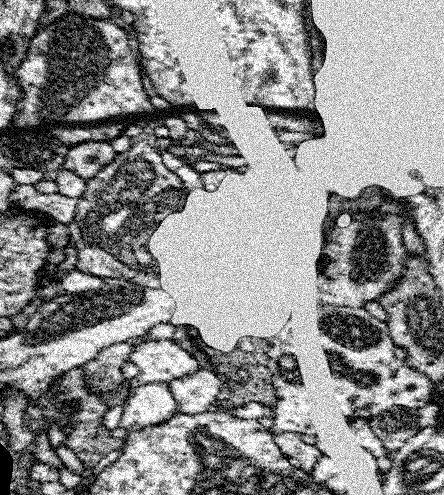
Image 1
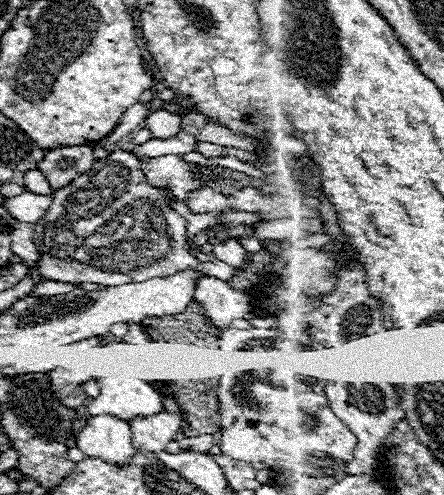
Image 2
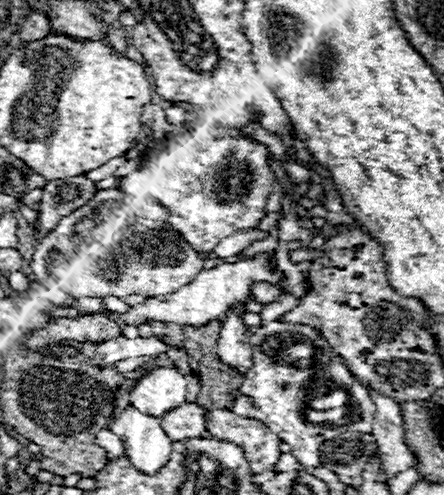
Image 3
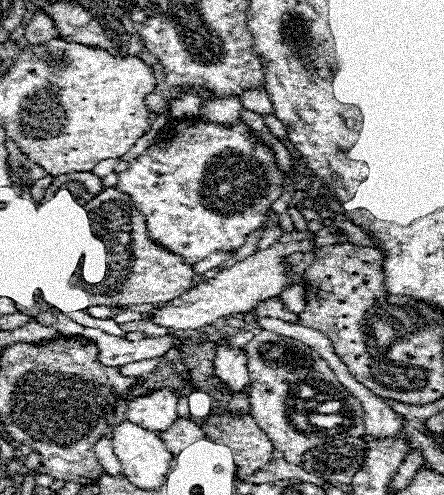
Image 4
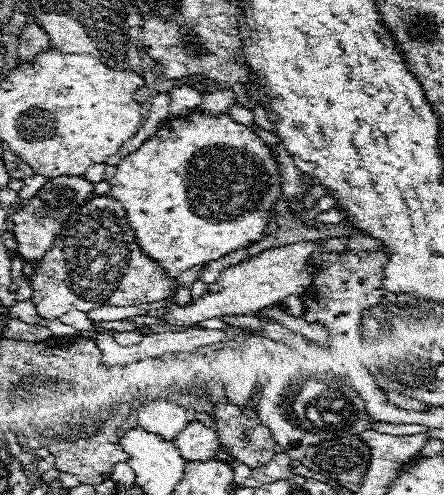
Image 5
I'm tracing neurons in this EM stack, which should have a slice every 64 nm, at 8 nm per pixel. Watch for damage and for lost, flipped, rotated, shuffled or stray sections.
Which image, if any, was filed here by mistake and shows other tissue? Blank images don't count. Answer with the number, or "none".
none

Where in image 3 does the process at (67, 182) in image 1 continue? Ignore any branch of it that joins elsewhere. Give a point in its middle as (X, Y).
(33, 200)

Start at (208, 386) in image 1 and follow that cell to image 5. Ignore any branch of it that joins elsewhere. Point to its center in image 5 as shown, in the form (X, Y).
(196, 444)

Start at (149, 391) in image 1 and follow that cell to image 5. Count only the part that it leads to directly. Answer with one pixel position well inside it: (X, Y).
(159, 467)

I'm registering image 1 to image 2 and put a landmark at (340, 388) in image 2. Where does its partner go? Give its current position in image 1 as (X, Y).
(406, 340)

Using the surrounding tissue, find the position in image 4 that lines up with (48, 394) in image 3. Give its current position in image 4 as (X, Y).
(42, 401)

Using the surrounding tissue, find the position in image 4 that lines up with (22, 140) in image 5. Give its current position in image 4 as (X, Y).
(30, 138)

